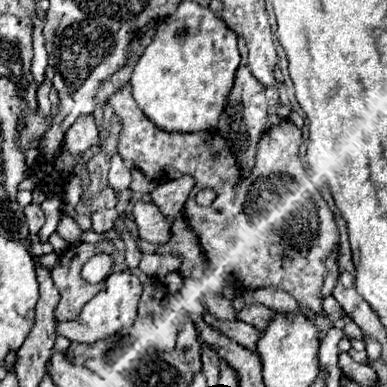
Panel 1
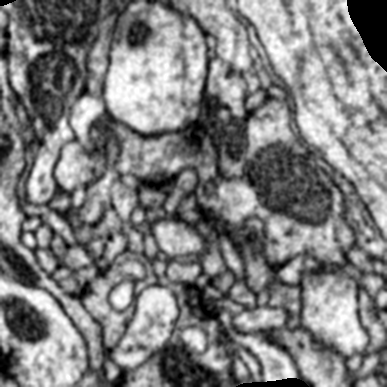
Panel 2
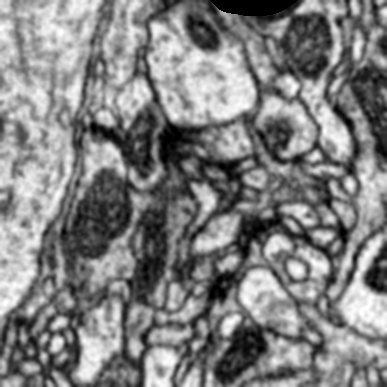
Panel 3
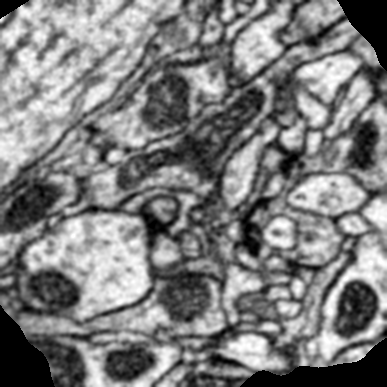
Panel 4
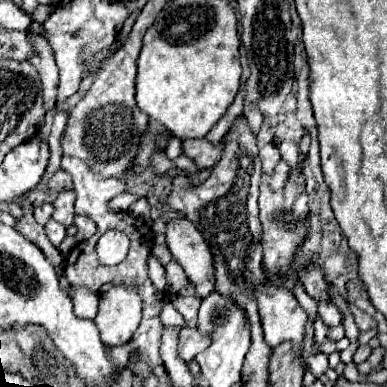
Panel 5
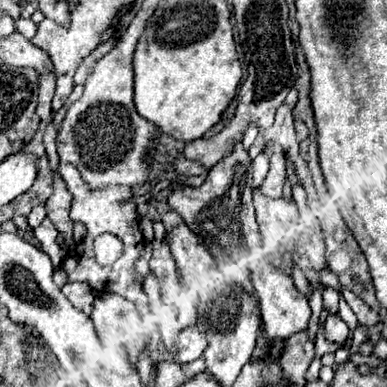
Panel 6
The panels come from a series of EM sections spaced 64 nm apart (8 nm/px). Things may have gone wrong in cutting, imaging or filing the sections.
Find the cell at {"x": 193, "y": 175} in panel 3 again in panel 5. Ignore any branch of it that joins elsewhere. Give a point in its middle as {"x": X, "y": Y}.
{"x": 206, "y": 155}

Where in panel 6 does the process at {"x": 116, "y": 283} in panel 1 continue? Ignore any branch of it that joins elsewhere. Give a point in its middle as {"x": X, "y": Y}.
{"x": 115, "y": 319}

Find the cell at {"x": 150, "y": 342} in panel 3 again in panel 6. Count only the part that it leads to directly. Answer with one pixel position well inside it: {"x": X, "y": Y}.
{"x": 191, "y": 344}

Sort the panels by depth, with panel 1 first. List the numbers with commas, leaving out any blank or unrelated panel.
1, 2, 3, 4, 5, 6

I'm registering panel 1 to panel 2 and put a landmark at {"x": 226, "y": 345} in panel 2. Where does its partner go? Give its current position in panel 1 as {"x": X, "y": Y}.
{"x": 191, "y": 345}

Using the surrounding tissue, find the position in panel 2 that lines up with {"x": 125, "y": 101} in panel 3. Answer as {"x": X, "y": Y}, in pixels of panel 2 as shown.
{"x": 235, "y": 93}

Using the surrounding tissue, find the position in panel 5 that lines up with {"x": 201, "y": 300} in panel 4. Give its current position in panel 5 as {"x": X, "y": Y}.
{"x": 100, "y": 143}

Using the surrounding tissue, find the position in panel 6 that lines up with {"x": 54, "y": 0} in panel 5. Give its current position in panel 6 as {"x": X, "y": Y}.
{"x": 50, "y": 3}

